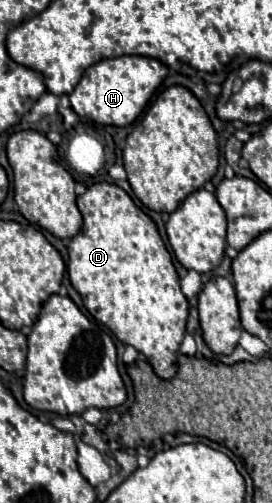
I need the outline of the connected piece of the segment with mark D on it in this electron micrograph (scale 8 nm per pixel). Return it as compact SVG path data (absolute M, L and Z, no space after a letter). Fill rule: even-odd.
M99 182L87 188L83 196L77 198L77 208L83 216L83 228L71 238L69 252L69 280L73 288L81 294L83 306L89 314L105 324L123 344L133 346L137 352L145 354L159 378L175 376L175 352L185 336L189 304L179 288L179 276L173 268L171 254L167 252L155 222L133 204L127 192L115 184Z

